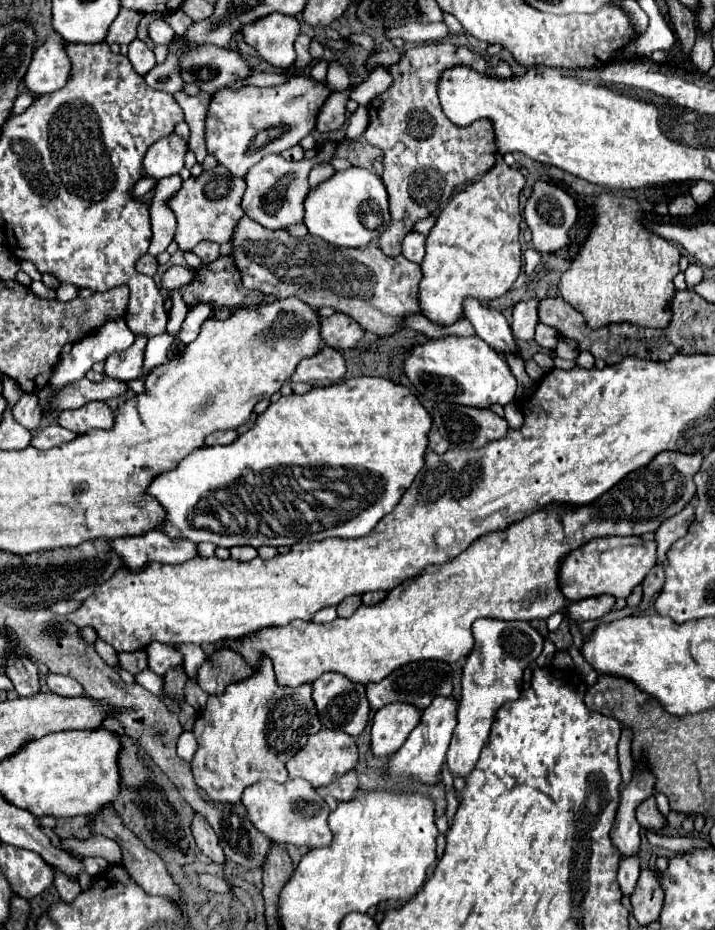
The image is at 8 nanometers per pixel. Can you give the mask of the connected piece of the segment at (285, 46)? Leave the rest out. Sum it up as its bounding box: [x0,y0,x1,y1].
[242,14,300,68]

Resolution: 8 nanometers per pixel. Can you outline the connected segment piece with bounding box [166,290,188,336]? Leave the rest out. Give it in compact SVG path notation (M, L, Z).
M172 290L170 292L170 300L172 300L172 310L170 310L170 318L168 318L168 334L170 336L176 336L180 332L180 326L186 318L186 312L188 312L188 306L184 304L182 296L178 290Z

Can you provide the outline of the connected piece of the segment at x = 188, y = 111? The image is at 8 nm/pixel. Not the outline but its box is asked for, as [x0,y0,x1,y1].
[174,92,212,164]

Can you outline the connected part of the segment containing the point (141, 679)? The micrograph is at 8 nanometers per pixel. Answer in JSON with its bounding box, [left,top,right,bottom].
[134,668,166,700]

